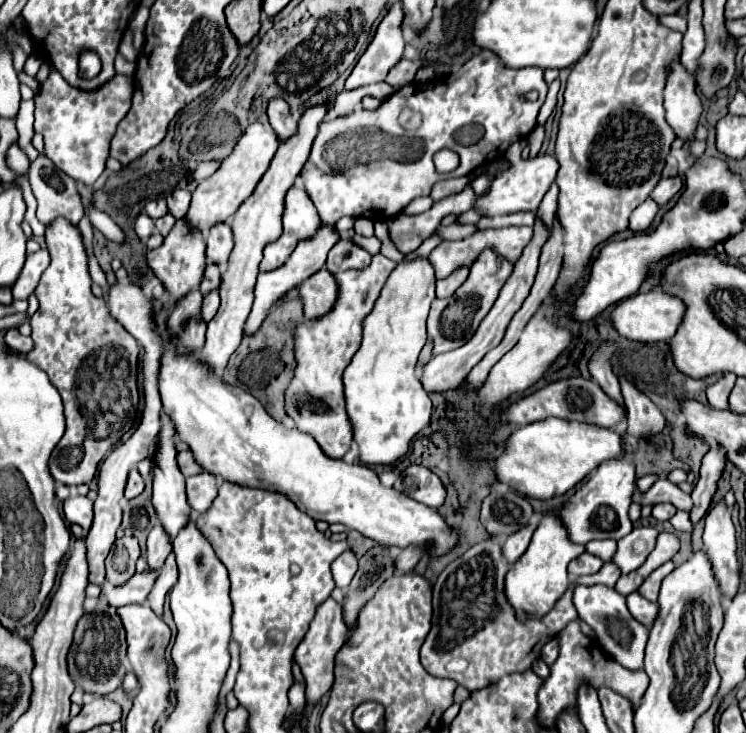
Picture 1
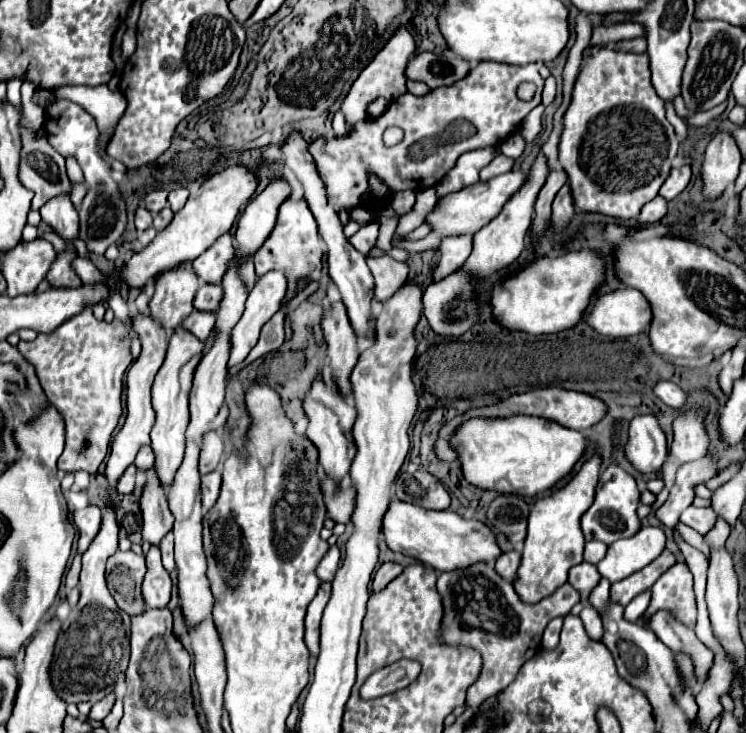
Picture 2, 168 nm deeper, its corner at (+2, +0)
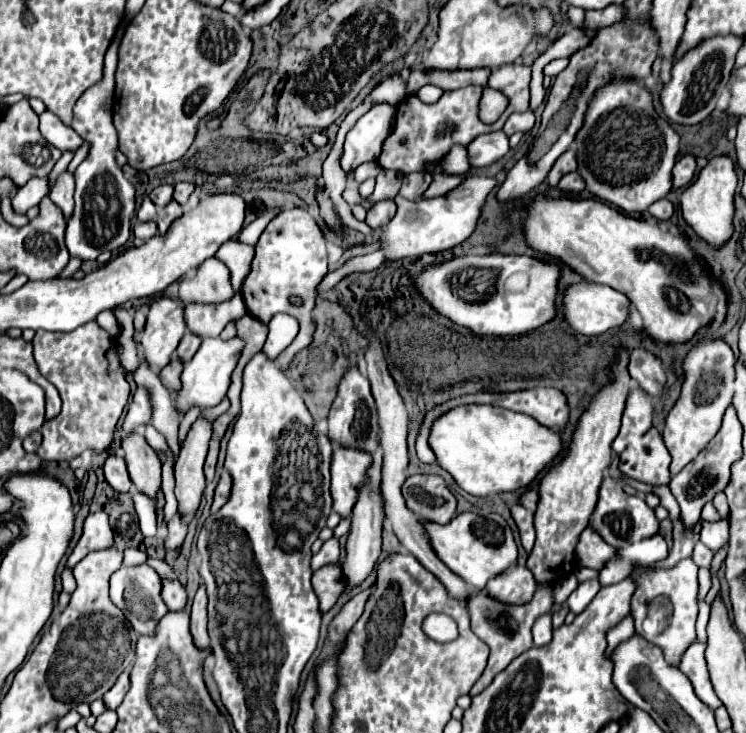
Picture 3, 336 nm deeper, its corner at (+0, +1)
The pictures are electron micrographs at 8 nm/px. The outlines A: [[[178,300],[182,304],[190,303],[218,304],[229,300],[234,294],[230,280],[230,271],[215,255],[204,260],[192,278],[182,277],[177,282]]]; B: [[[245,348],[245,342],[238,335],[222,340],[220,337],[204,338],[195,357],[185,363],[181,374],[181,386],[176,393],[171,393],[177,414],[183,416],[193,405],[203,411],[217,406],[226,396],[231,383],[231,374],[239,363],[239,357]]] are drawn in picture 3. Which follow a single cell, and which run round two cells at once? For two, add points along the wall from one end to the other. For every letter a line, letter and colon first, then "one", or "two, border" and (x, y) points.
A: one
B: one

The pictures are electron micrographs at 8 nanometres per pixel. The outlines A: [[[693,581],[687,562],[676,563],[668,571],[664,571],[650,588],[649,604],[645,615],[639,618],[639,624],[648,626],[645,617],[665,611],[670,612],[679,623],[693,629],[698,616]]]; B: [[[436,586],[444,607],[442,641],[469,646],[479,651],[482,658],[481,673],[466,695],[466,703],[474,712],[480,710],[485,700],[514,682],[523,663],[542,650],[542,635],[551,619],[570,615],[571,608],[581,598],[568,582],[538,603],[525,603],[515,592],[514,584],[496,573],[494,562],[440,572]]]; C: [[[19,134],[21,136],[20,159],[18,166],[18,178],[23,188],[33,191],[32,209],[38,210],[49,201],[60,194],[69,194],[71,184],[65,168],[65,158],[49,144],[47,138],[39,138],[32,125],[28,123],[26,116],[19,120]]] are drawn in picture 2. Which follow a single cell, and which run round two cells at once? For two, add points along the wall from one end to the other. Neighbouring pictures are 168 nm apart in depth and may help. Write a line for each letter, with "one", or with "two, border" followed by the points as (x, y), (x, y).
A: one
B: one
C: one

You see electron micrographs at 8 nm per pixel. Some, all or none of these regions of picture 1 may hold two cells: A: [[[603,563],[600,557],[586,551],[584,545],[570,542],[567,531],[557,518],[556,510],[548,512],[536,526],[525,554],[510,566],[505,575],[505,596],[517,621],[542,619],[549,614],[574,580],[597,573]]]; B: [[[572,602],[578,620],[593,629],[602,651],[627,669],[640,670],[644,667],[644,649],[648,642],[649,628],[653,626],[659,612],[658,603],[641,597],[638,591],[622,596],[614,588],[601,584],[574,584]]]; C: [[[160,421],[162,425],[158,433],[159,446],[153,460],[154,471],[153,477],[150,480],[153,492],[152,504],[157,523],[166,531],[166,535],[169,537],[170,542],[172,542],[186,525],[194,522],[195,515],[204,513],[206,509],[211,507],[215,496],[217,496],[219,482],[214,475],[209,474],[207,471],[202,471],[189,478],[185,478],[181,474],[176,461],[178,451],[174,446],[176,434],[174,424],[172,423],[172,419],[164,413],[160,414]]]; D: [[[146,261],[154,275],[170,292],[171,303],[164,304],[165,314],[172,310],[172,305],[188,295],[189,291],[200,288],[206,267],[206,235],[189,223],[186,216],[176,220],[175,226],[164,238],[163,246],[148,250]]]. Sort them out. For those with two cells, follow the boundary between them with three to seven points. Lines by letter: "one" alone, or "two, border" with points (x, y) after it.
A: two, border (585, 551), (581, 552), (567, 566), (567, 577), (571, 582)
B: two, border (626, 596), (626, 609), (648, 629)
C: two, border (186, 478), (185, 496), (195, 514)
D: one

